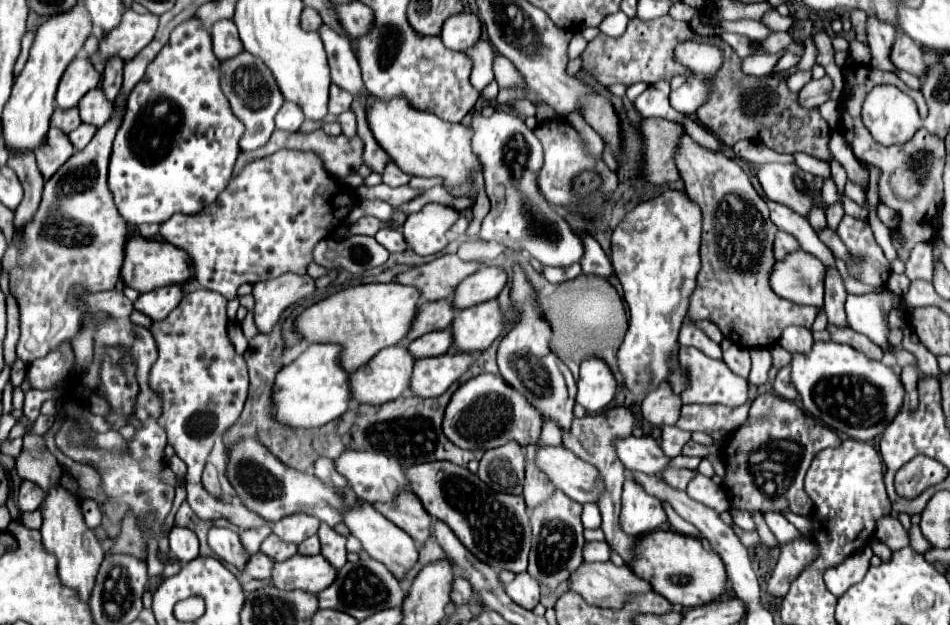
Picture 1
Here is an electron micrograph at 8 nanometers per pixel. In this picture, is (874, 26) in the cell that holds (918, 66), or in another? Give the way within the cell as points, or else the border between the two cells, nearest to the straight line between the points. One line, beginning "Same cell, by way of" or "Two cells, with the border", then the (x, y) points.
Two cells, with the border (895, 68), (894, 64), (889, 60), (889, 50), (891, 49), (892, 43), (896, 40), (896, 37), (900, 35)

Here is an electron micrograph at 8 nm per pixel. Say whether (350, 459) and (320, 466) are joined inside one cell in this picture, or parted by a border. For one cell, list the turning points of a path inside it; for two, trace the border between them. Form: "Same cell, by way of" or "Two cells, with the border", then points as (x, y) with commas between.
Two cells, with the border (333, 460), (333, 464), (336, 468), (336, 471), (342, 477), (345, 477), (345, 480), (347, 481), (347, 486)

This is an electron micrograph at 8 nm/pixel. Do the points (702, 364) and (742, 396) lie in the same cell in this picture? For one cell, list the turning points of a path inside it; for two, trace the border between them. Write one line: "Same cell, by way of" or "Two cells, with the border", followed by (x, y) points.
Same cell, by way of (727, 377)

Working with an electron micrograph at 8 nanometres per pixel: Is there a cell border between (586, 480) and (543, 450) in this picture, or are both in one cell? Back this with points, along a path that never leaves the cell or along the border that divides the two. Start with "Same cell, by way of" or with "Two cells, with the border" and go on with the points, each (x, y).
Same cell, by way of (564, 465)

